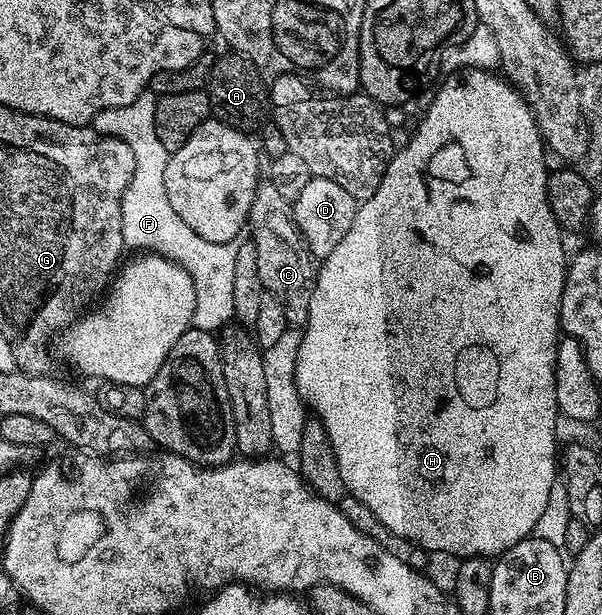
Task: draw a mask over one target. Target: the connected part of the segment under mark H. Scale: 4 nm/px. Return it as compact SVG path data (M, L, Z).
M469 68L468 73L461 81L448 81L436 93L436 98L428 105L420 126L413 128L410 139L406 144L397 148L388 162L382 183L378 183L378 191L370 195L370 199L359 202L354 223L350 231L346 231L342 243L330 251L330 255L319 262L316 271L316 282L314 291L310 295L310 315L308 322L302 327L300 335L300 346L296 356L296 386L298 395L304 401L305 406L310 407L311 412L319 418L324 425L326 435L329 437L329 445L334 451L334 459L338 463L342 483L347 496L358 499L378 515L378 520L385 527L390 527L394 535L398 535L407 541L413 541L420 548L428 550L429 554L449 553L455 559L465 557L487 557L495 559L501 553L505 553L514 543L524 541L533 536L536 524L546 508L546 499L550 499L550 487L558 479L558 449L556 453L556 421L558 422L558 410L556 407L556 396L554 395L554 371L556 370L556 348L562 336L560 327L560 304L562 303L562 291L564 290L564 274L566 272L566 256L564 257L564 241L560 225L554 219L554 211L550 211L548 202L548 174L549 166L544 166L546 158L546 146L540 138L538 123L534 119L531 107L524 102L524 96L516 90L516 86L503 76L487 69Z

